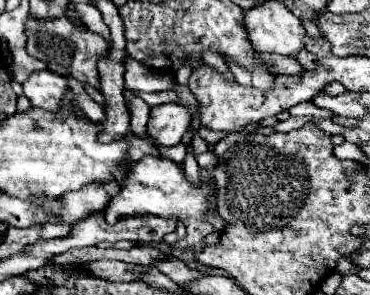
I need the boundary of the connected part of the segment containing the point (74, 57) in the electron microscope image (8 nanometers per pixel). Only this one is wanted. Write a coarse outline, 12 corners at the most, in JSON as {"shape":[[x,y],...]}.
{"shape":[[29,17],[27,53],[99,89],[109,43],[67,17]]}

